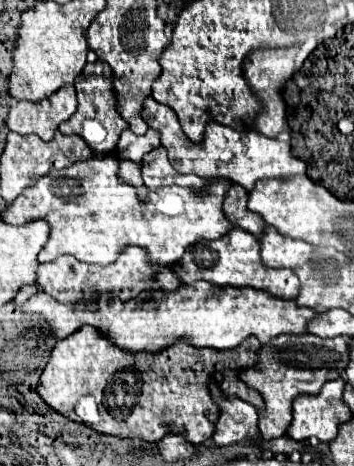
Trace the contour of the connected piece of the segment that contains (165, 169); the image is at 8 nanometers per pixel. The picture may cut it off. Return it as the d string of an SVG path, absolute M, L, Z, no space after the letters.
M163 146L151 150L149 154L143 156L141 160L141 172L143 172L143 182L155 190L159 186L171 186L171 184L179 184L179 186L203 186L205 180L195 176L195 174L179 174L169 158L167 158L167 150L163 150Z

